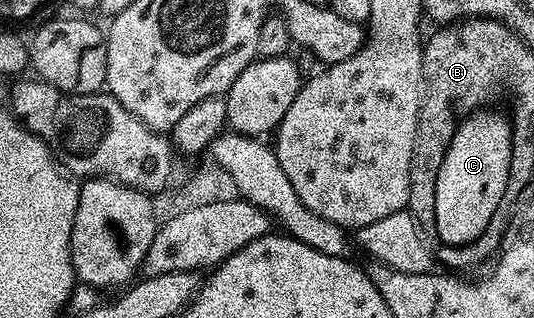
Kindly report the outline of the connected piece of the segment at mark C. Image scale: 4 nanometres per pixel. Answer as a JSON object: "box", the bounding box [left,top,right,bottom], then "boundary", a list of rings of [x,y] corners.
{"box":[433,110,513,246],"boundary":[[[479,110],[476,114],[471,114],[459,127],[455,130],[455,135],[449,138],[447,151],[443,154],[443,161],[437,167],[437,184],[435,191],[437,192],[437,208],[435,209],[435,224],[433,233],[440,239],[438,240],[444,246],[468,246],[469,243],[475,242],[483,234],[488,233],[492,229],[491,221],[495,218],[495,213],[499,210],[499,205],[503,202],[507,190],[511,186],[511,157],[513,156],[513,140],[511,139],[511,119],[506,113],[498,114],[495,110]]]}

